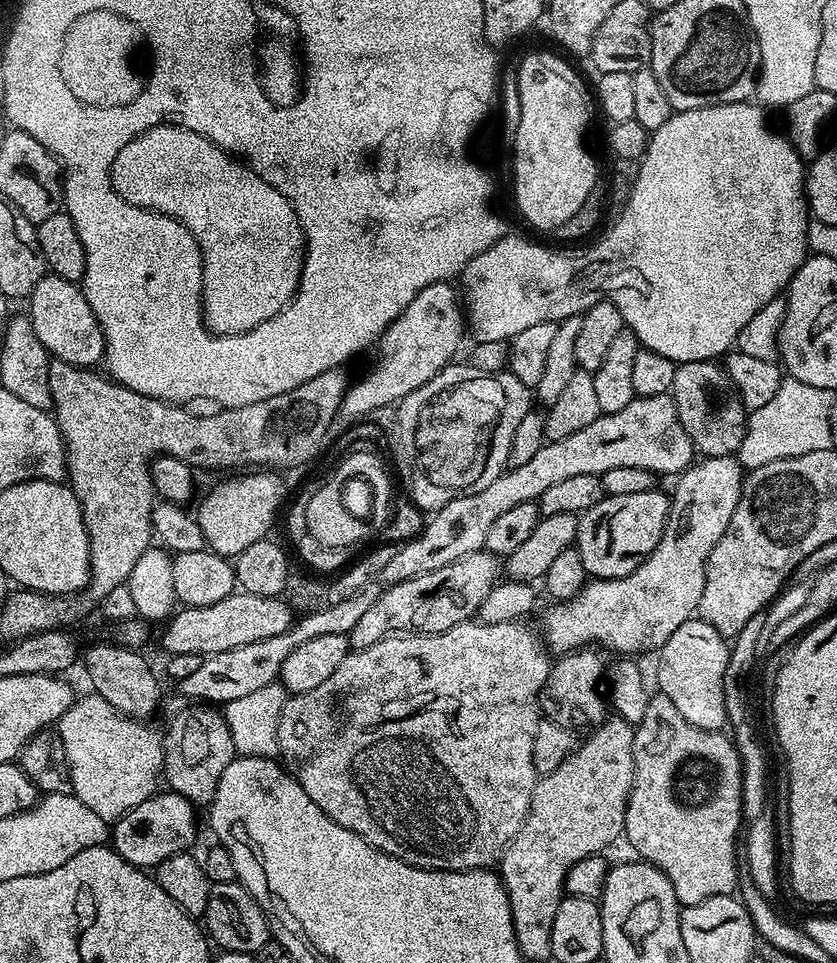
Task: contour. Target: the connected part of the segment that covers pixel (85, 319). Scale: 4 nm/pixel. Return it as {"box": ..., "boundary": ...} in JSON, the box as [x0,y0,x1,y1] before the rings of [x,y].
{"box":[26,274,104,369],"boundary":[[[46,274],[38,282],[38,286],[34,286],[26,304],[26,315],[32,319],[34,334],[38,334],[38,342],[46,346],[49,357],[87,369],[103,361],[104,335],[79,283]]]}

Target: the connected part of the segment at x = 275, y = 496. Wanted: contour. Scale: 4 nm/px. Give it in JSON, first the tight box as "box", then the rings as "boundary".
{"box":[194,470,285,558],"boundary":[[[248,470],[243,474],[232,474],[229,480],[224,480],[221,484],[216,484],[204,496],[204,501],[200,504],[200,509],[195,509],[194,515],[201,527],[202,534],[205,535],[205,542],[211,551],[225,558],[235,558],[246,550],[246,546],[254,546],[254,542],[265,539],[272,528],[272,523],[276,520],[276,515],[281,515],[285,507],[284,500],[284,480],[283,475],[272,470]]]}

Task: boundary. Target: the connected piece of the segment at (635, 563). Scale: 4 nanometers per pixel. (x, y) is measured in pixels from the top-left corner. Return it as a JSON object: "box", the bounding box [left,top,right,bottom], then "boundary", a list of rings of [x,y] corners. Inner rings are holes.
{"box":[575,488,670,580],"boundary":[[[656,488],[642,490],[642,494],[618,494],[610,496],[605,494],[598,502],[598,506],[590,506],[590,510],[579,513],[578,534],[575,547],[578,554],[582,554],[582,566],[586,566],[589,577],[597,580],[613,580],[629,576],[649,554],[658,546],[668,521],[670,510],[670,496],[667,491],[660,492]]]}

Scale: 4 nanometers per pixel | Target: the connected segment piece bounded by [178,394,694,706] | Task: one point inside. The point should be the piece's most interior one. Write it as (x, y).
(648, 435)

